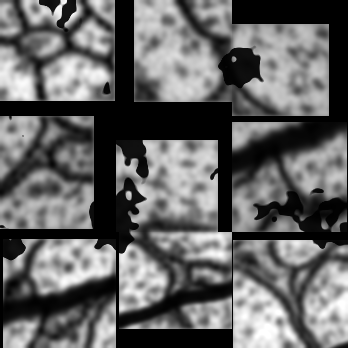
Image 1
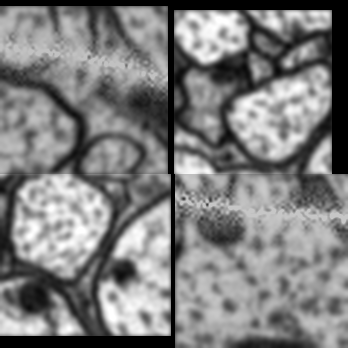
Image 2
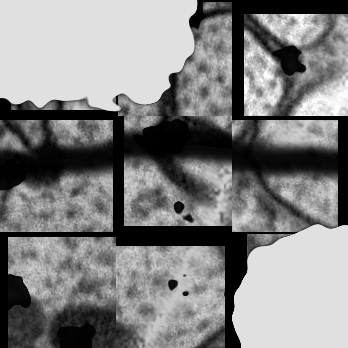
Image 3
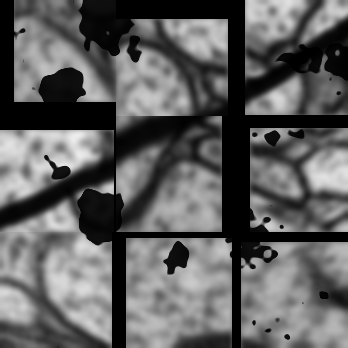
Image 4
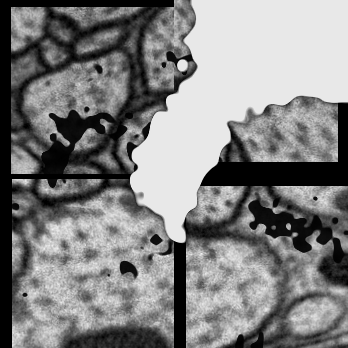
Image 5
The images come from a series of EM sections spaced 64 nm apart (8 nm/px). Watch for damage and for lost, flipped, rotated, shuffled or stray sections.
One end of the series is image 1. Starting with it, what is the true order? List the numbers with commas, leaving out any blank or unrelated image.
1, 5, 4, 3, 2

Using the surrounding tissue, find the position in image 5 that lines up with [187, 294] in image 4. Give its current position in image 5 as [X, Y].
[146, 291]

